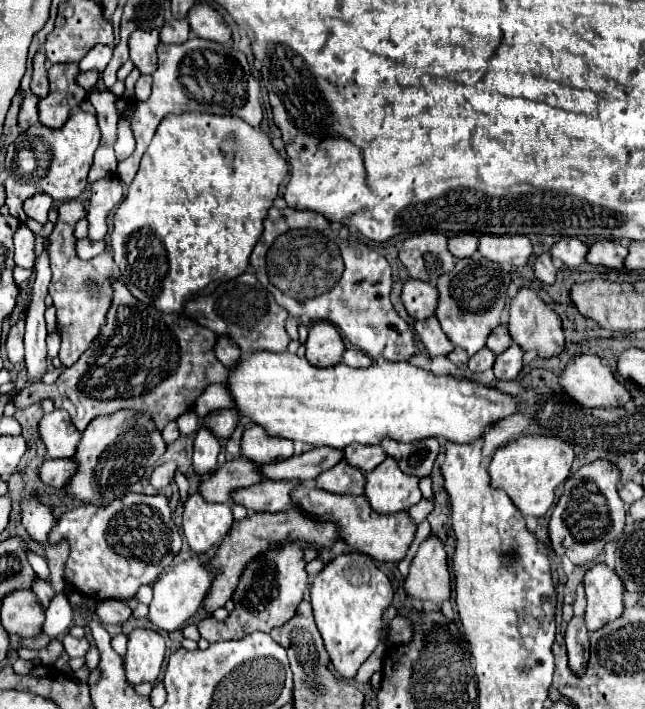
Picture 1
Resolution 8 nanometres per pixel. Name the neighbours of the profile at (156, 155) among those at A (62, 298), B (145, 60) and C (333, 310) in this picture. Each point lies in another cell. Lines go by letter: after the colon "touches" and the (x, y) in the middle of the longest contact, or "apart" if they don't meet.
A: touches (114, 261)
B: apart
C: touches (259, 238)

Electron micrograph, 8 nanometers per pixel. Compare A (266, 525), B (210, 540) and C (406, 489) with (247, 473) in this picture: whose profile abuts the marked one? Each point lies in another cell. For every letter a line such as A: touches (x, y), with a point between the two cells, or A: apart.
A: apart
B: touches (211, 502)
C: apart

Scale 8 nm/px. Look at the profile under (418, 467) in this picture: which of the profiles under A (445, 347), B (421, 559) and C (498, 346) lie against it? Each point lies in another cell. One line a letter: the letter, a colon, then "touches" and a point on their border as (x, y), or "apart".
A: apart
B: apart
C: apart

